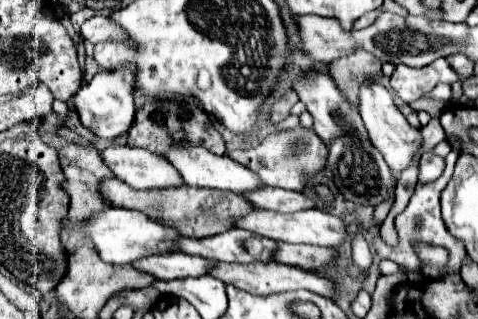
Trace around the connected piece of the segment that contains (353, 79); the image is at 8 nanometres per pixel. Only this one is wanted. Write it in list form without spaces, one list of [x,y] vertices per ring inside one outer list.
[[[359,49],[357,53],[353,53],[349,57],[331,61],[329,67],[331,67],[331,75],[333,75],[337,87],[343,91],[343,95],[347,95],[351,105],[357,107],[357,93],[359,93],[361,83],[369,75],[375,75],[381,71],[381,61]]]

